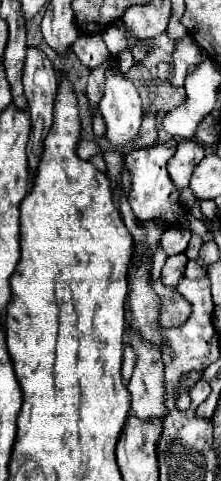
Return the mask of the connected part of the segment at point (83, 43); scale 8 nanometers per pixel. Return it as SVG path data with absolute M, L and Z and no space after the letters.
M81 34L75 40L75 44L71 46L71 50L89 68L95 68L95 66L103 64L105 60L109 60L109 50L107 50L101 34Z

